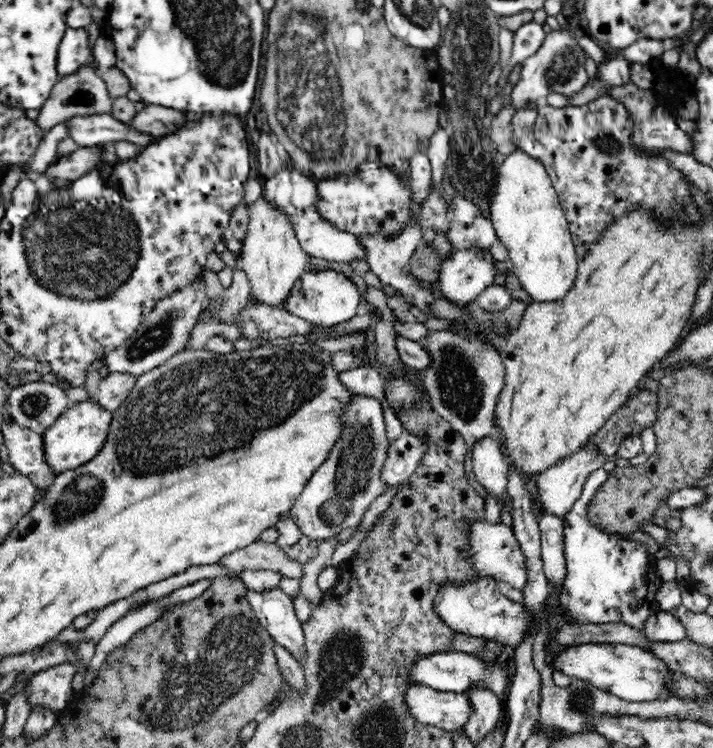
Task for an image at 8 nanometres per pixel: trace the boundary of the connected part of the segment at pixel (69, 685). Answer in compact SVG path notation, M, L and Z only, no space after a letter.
M80 659L65 662L31 676L31 703L47 702L61 712L73 698L73 680L76 675L85 674Z

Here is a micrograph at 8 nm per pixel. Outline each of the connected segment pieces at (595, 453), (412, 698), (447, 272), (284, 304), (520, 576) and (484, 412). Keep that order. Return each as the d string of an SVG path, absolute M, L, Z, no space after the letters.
M595 434L588 436L588 440L582 442L576 450L564 454L552 466L548 466L547 470L539 474L537 485L542 505L546 505L548 511L556 513L556 515L560 515L563 518L571 511L574 502L580 499L582 490L584 490L585 483L590 477L590 474L602 469L602 466L606 462L614 458L616 456L606 454L599 449L597 440L595 440Z
M422 685L406 686L402 703L416 724L453 732L468 718L468 701L462 693L436 692Z
M470 246L470 248L454 251L442 265L442 274L438 280L439 290L443 293L444 298L464 307L485 288L494 285L494 278L497 274L496 261L498 260L494 258L490 248Z
M309 269L292 284L288 296L280 302L282 309L298 318L323 326L336 326L356 315L360 304L356 284L336 270L310 271Z
M486 518L461 519L456 521L456 527L463 532L463 542L465 542L461 547L460 557L470 565L470 569L495 578L498 582L506 582L512 588L522 589L526 582L524 555L510 527L502 523L488 522Z
M434 331L423 343L434 359L433 365L422 372L433 410L463 434L469 448L477 440L492 436L496 402L504 388L505 376L497 348L484 337L466 343L448 331Z

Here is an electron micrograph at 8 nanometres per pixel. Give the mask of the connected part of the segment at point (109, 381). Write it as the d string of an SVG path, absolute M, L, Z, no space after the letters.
M110 372L104 377L98 387L96 401L102 409L108 413L113 413L128 396L136 377L130 374L118 374Z

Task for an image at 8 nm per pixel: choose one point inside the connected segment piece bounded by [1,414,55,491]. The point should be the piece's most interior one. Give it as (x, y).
(24, 445)

